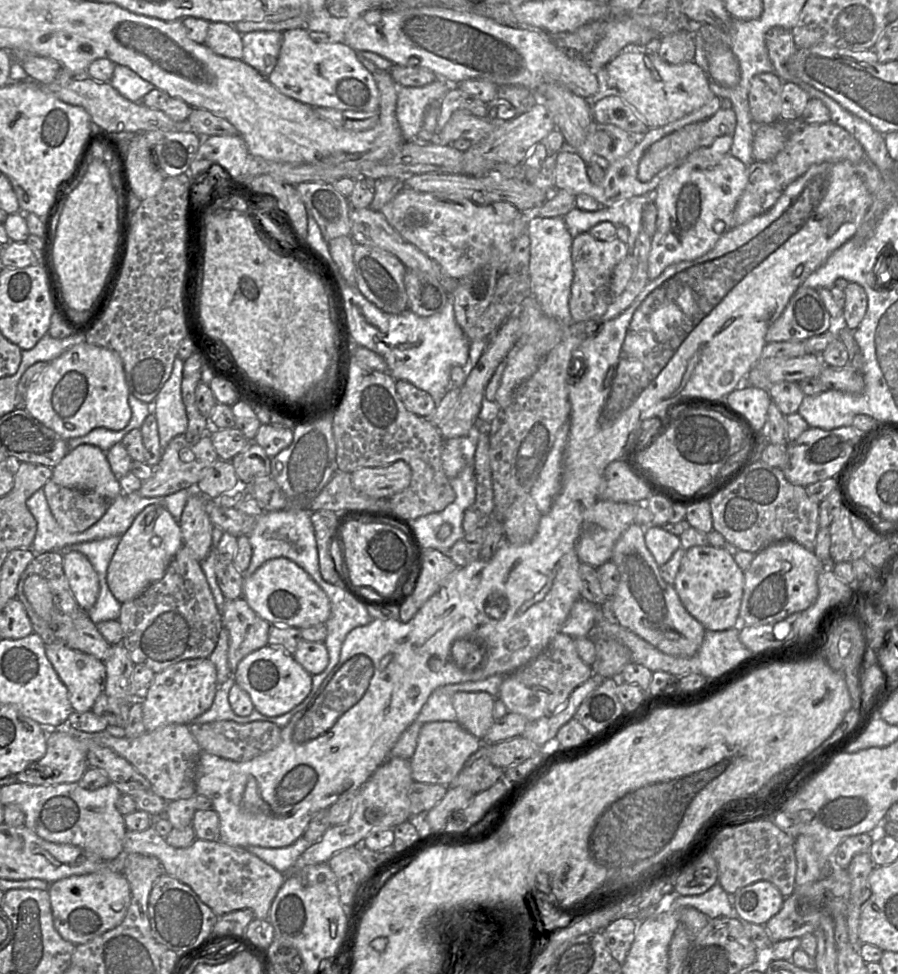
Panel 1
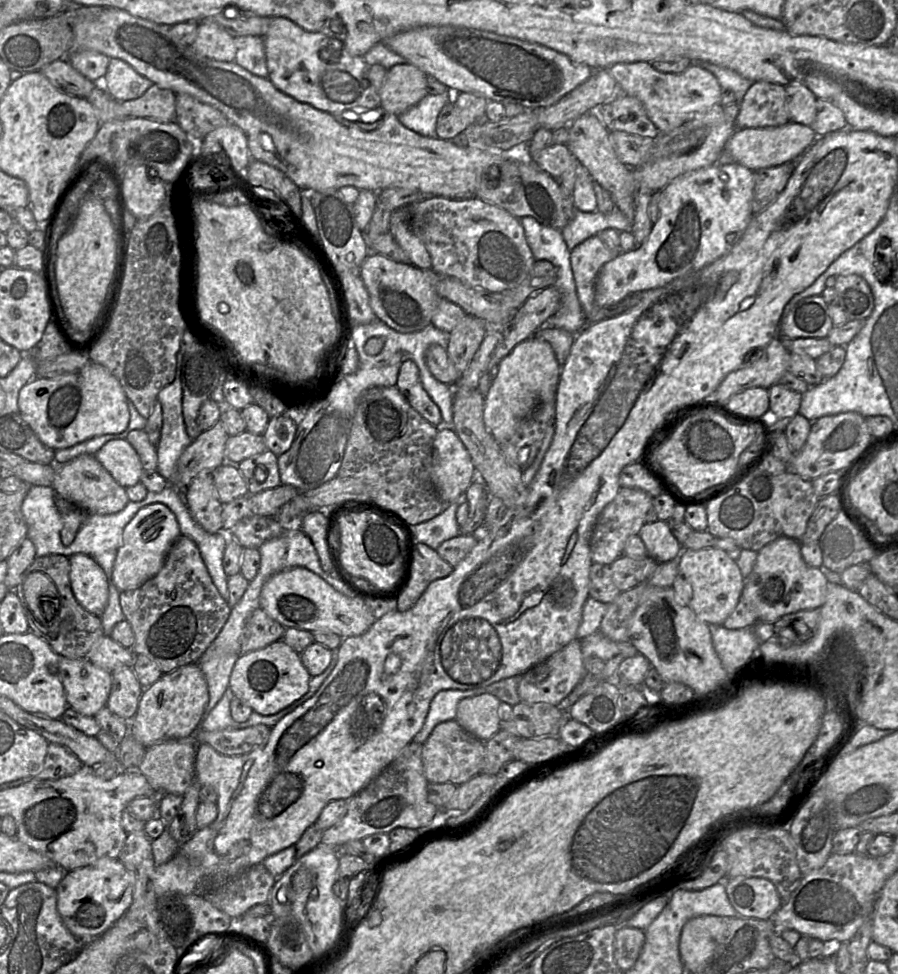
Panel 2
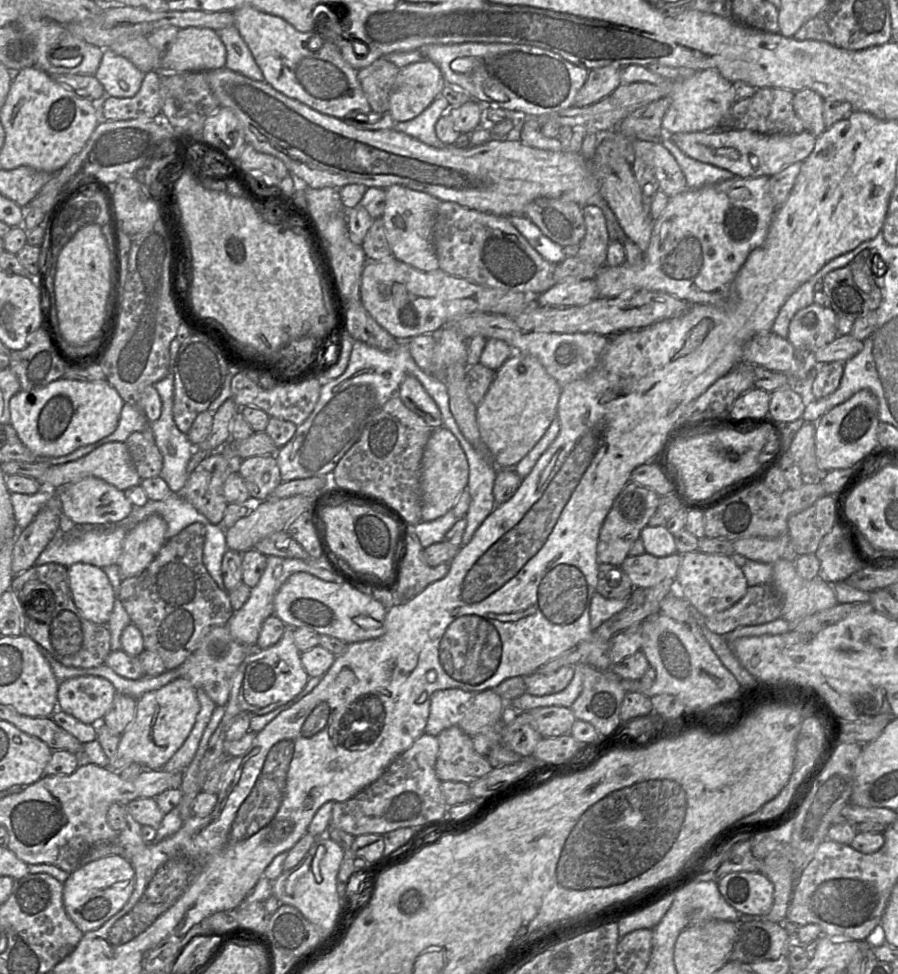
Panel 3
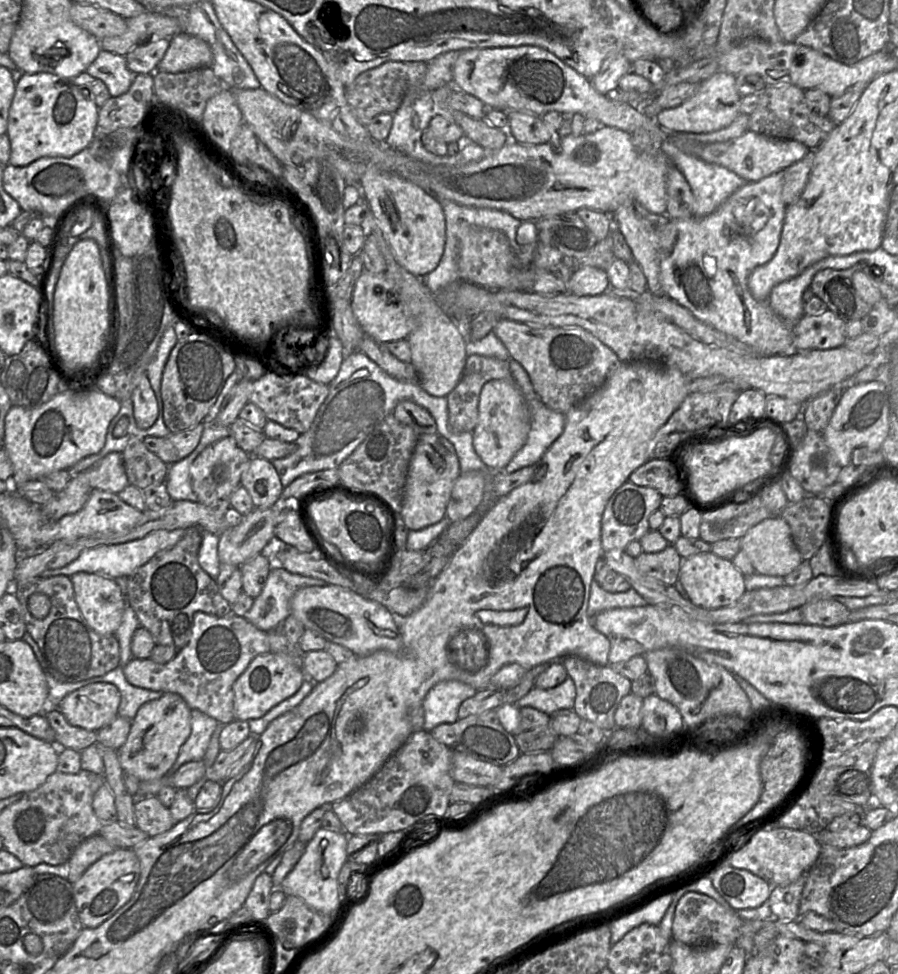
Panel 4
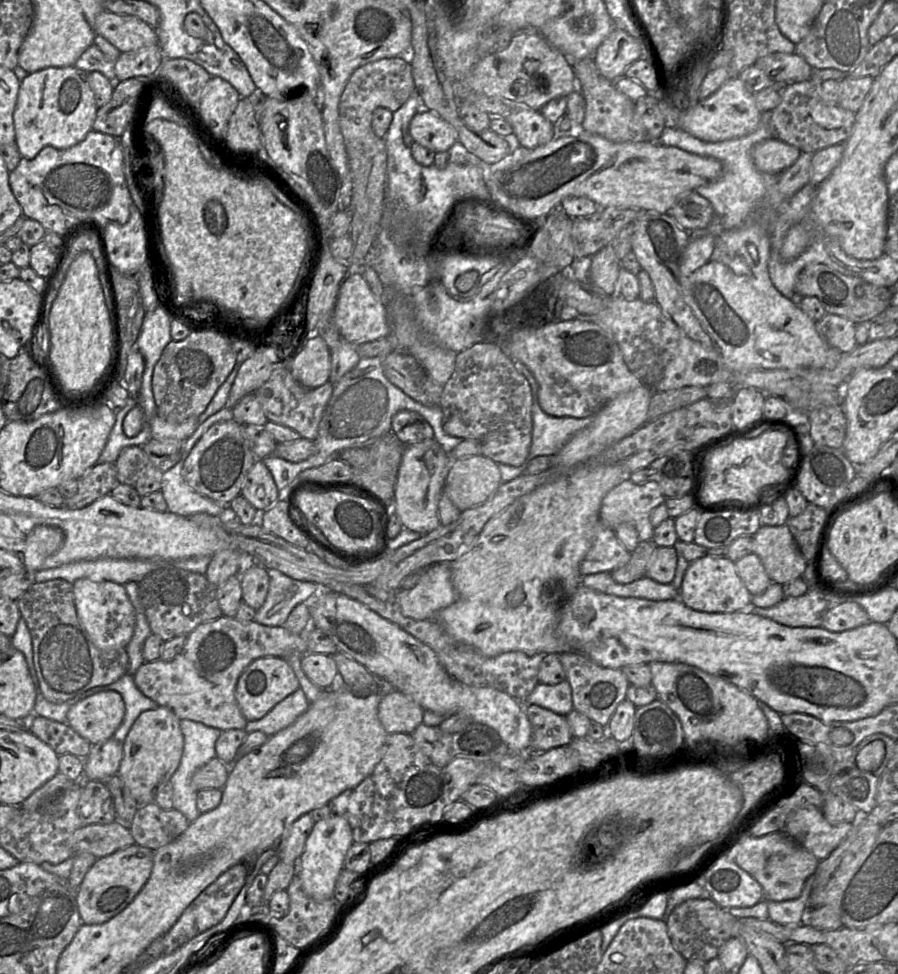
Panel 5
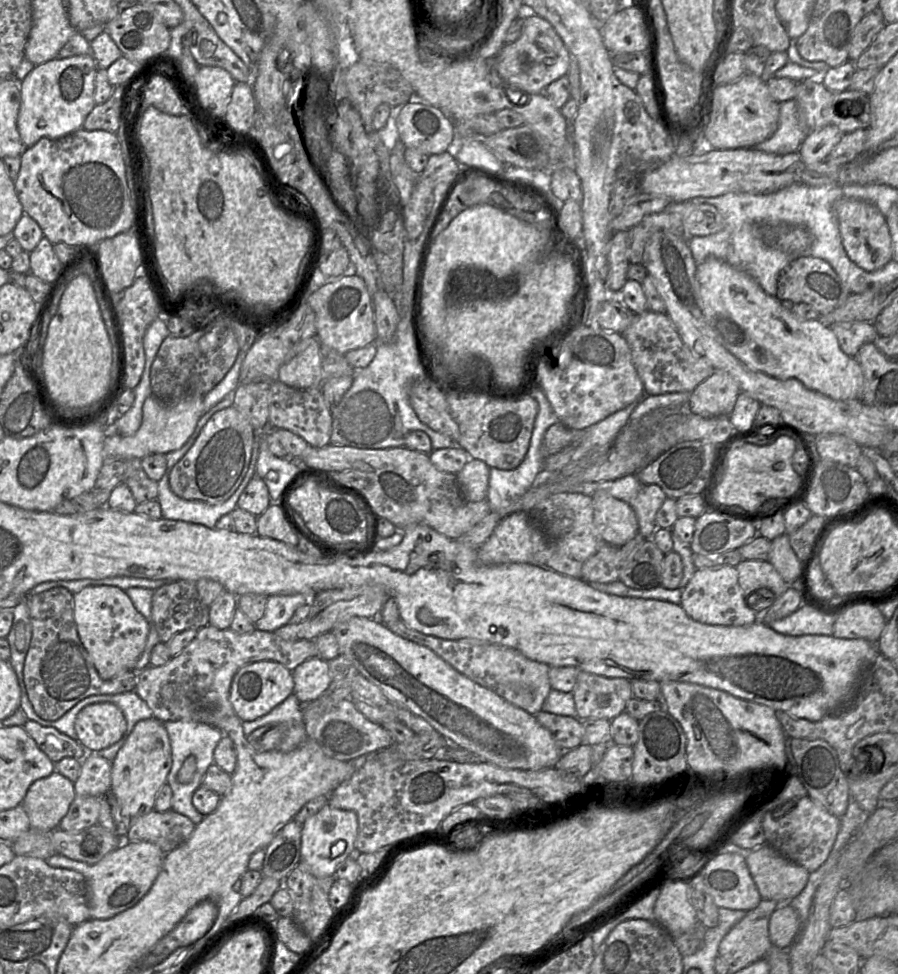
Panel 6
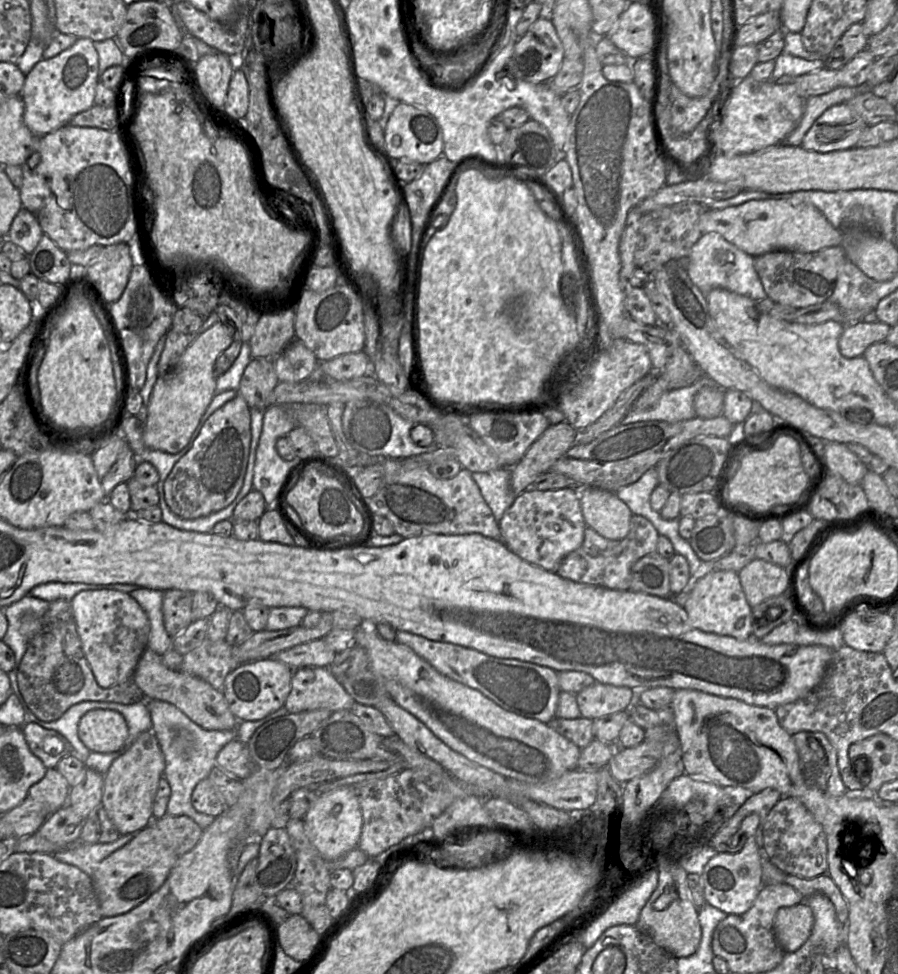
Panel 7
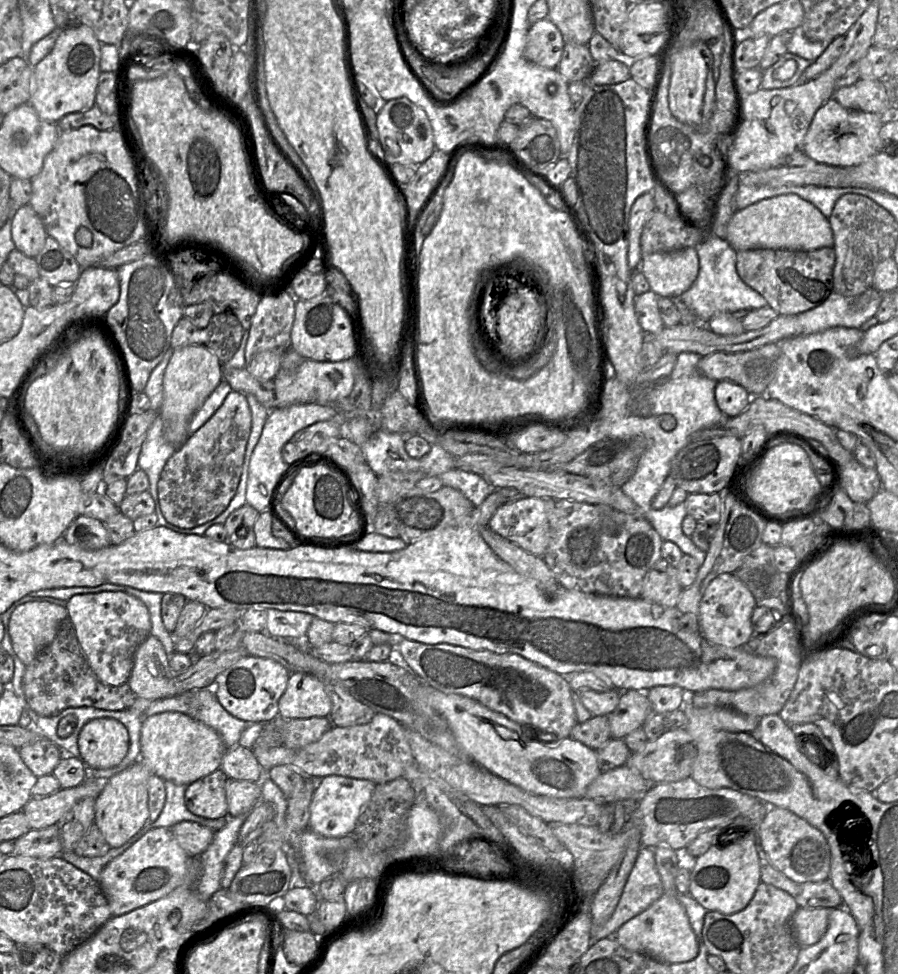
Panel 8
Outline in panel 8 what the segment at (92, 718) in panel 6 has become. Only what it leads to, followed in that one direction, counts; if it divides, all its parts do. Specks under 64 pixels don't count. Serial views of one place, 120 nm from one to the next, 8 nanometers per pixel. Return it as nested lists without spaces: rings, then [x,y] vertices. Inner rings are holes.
[[[96,718],[82,727],[78,747],[88,769],[112,768],[127,755],[129,734],[125,725],[116,719]]]

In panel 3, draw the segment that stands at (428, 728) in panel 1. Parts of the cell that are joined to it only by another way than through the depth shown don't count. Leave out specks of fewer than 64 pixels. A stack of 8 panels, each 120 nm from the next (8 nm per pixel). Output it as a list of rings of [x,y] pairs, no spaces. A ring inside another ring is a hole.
[[[452,726],[438,736],[435,772],[442,781],[471,784],[488,774],[493,767],[473,747],[472,736]]]

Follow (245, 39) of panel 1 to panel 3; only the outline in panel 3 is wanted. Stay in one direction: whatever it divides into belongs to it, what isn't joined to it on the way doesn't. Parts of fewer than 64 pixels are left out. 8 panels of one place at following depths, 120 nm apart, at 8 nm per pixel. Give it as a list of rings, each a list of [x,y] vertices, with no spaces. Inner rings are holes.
[[[235,26],[216,31],[226,48],[225,68],[255,81],[264,81],[250,49]]]

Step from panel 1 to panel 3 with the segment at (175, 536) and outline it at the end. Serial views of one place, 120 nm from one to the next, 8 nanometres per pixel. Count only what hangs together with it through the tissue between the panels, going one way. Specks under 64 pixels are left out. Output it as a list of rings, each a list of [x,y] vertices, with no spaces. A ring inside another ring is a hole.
[[[151,515],[126,534],[117,564],[122,580],[141,574],[150,565],[167,542],[166,532],[165,520]]]

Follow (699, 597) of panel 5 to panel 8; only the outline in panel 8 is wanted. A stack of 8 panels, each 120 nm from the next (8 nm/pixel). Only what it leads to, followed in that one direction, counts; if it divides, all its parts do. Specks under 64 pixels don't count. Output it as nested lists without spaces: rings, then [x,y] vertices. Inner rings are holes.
[[[723,573],[707,586],[699,604],[700,631],[710,643],[729,648],[743,647],[752,636],[751,616],[756,599],[734,574]]]

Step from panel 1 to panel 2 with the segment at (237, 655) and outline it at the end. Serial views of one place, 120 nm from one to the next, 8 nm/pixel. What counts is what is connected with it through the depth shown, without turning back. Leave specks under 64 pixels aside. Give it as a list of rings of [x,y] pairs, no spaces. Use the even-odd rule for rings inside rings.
[[[257,608],[248,618],[240,638],[241,654],[258,650],[281,640],[286,627]]]

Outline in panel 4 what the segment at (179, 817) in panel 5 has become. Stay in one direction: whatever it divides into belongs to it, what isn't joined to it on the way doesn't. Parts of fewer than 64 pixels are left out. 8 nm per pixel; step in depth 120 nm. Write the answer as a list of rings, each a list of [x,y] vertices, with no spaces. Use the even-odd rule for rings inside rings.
[[[156,796],[137,798],[134,803],[136,827],[154,837],[169,831],[175,824],[170,809]]]

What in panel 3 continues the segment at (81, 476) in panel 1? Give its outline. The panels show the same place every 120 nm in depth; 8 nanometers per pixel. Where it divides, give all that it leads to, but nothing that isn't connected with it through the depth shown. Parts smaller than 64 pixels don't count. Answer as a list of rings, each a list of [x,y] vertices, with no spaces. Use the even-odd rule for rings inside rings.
[[[87,477],[51,491],[58,493],[63,514],[77,526],[115,524],[128,517],[133,509],[123,491],[95,477]]]

